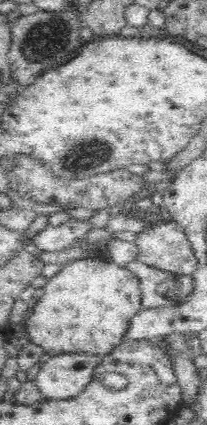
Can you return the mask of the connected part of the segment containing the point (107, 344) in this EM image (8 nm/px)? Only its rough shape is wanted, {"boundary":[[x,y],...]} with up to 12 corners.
{"boundary":[[111,256],[67,262],[30,306],[46,357],[106,355],[143,310]]}

